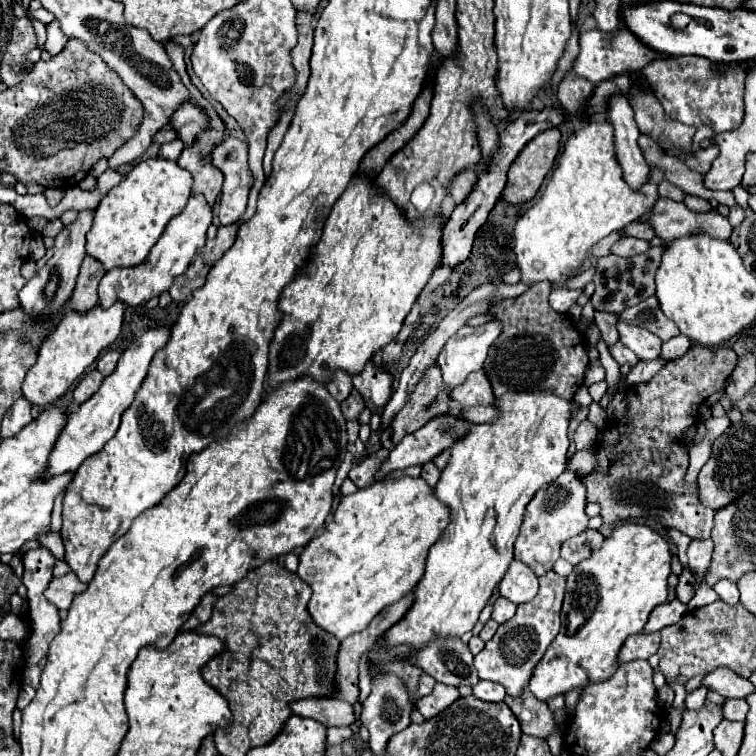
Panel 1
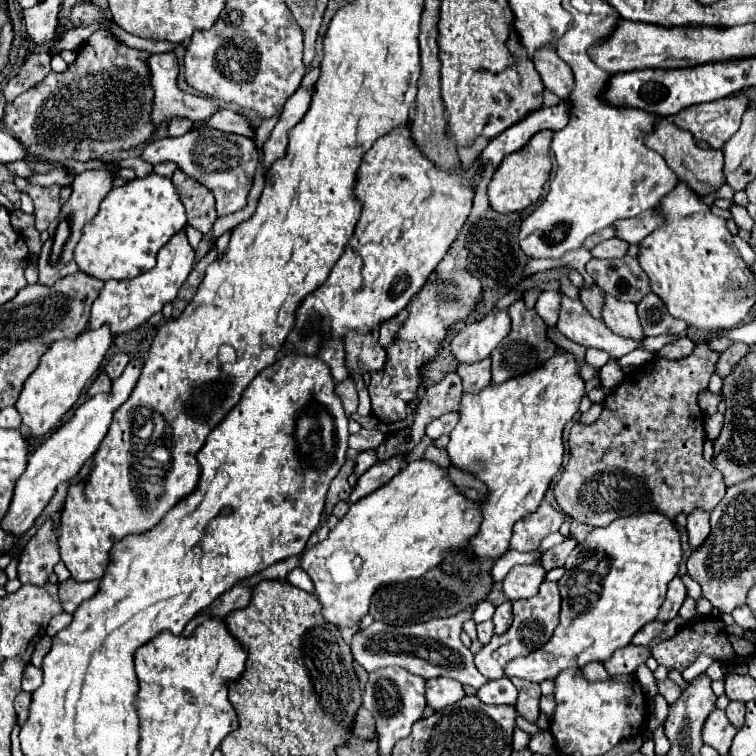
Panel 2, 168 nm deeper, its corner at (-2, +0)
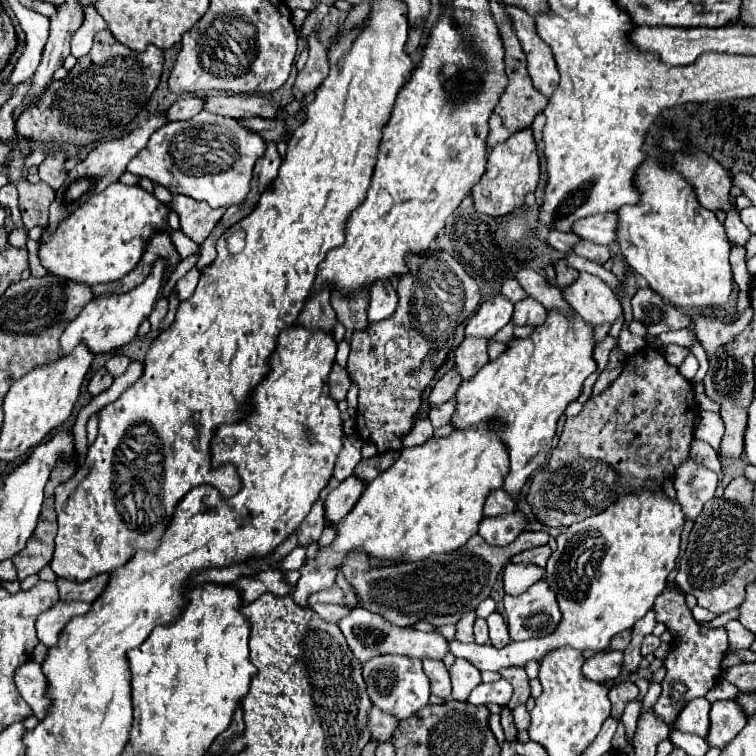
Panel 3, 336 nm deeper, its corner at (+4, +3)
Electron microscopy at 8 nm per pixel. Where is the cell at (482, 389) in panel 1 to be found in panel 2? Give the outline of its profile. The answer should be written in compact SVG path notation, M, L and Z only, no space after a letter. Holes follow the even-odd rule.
M483 359L477 363L461 363L457 367L459 377L463 379L463 391L475 393L491 383L491 359Z

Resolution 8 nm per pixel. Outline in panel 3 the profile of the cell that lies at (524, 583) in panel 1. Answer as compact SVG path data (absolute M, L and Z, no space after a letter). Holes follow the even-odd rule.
M507 564L503 570L505 592L517 596L543 578L543 568L535 564Z

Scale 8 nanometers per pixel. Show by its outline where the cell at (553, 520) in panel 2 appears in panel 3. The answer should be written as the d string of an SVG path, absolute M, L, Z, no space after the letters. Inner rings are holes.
M521 510L507 512L493 518L483 518L479 524L479 534L485 538L485 542L495 546L507 546L511 544L527 526L527 516Z

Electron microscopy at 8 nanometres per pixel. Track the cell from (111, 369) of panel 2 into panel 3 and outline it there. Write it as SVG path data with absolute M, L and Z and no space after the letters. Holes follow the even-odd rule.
M115 354L115 356L111 356L111 358L107 360L105 368L109 370L111 376L121 376L121 374L127 370L129 362L131 362L131 360L129 360L127 356L123 356L123 354Z

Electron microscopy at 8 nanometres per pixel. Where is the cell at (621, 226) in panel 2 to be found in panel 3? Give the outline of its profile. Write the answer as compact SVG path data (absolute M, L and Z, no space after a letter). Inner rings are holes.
M605 212L605 214L595 214L583 220L577 220L573 226L573 232L581 236L583 240L595 242L595 244L613 244L617 242L617 212Z

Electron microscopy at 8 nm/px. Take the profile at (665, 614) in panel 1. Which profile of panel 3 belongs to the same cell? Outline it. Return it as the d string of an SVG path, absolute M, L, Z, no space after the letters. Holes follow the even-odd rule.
M625 630L625 632L617 634L617 636L611 640L611 644L609 644L607 650L625 650L625 648L629 646L629 642L631 642L631 630Z

